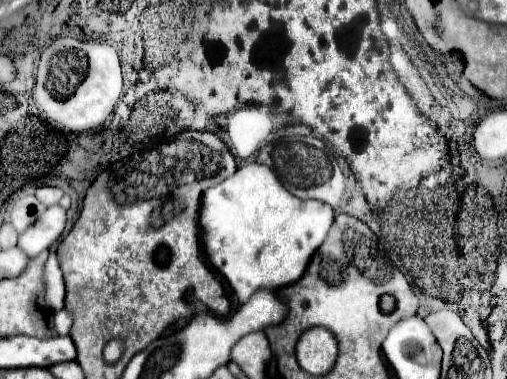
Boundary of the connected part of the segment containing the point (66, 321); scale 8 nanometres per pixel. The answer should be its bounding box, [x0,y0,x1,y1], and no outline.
[54,309,72,335]

